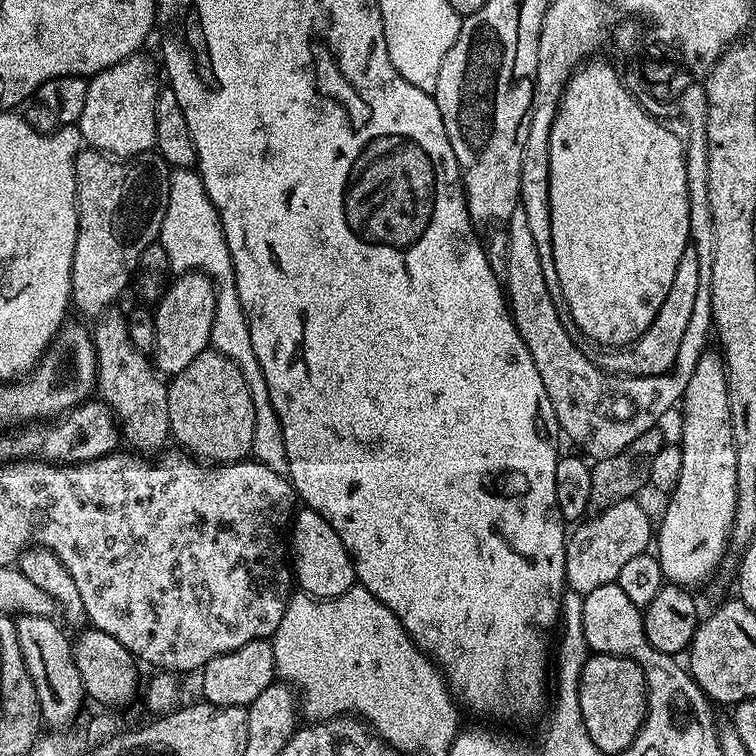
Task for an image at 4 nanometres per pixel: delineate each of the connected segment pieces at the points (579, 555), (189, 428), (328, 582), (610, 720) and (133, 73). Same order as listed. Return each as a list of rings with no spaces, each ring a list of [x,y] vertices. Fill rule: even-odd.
[[[620,500],[605,512],[577,523],[573,532],[571,529],[564,545],[564,579],[571,591],[583,594],[598,590],[598,586],[615,584],[618,574],[622,574],[622,566],[626,566],[630,558],[649,551],[654,540],[654,520],[637,500]]]
[[[206,350],[168,384],[168,431],[187,455],[209,465],[234,464],[252,451],[252,399],[245,388],[240,367],[218,351]]]
[[[301,507],[290,521],[290,571],[299,591],[313,598],[332,600],[357,583],[352,557],[342,546],[342,538],[314,509]]]
[[[589,655],[582,666],[577,696],[586,734],[596,749],[602,754],[619,754],[626,750],[644,721],[646,689],[640,666],[625,656]]]
[[[144,54],[128,56],[122,62],[97,72],[88,80],[86,104],[82,106],[82,114],[78,121],[79,139],[85,140],[89,149],[103,152],[112,158],[140,158],[153,151],[156,142],[154,126],[154,106],[158,84],[152,81],[152,68]]]

